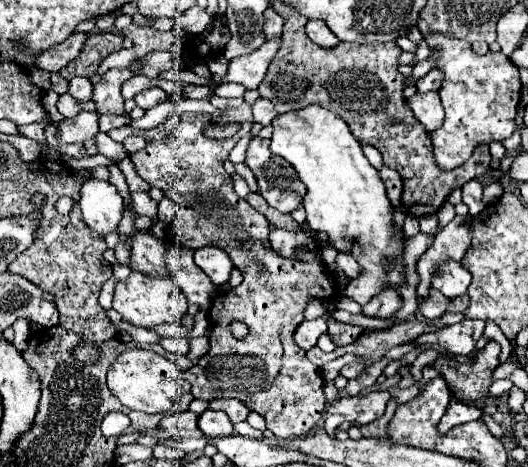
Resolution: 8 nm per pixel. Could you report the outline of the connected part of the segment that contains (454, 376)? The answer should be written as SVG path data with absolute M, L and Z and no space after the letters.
M490 342L486 348L482 348L476 354L476 360L472 362L452 362L452 360L436 360L430 366L440 372L442 378L446 378L448 388L458 400L476 402L480 398L488 396L488 388L492 384L492 372L498 366L498 354L500 344Z

